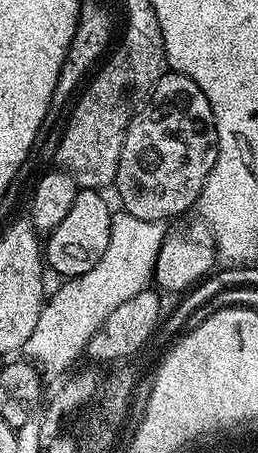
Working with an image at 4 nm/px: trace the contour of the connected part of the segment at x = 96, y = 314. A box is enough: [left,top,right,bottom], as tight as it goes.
[25,212,166,379]

